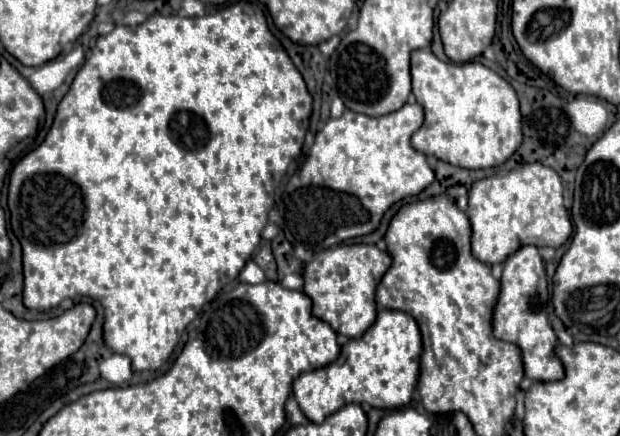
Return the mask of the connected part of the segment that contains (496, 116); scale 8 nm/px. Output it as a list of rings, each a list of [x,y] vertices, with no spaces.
[[[428,48],[410,54],[412,93],[424,108],[424,124],[412,134],[412,146],[460,168],[504,164],[522,144],[522,116],[514,88],[480,62],[442,62]]]

